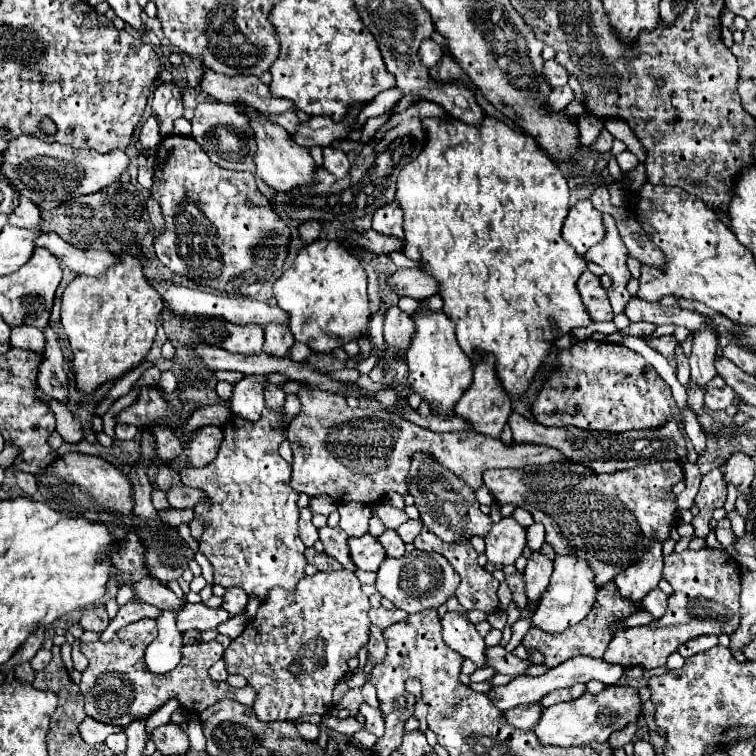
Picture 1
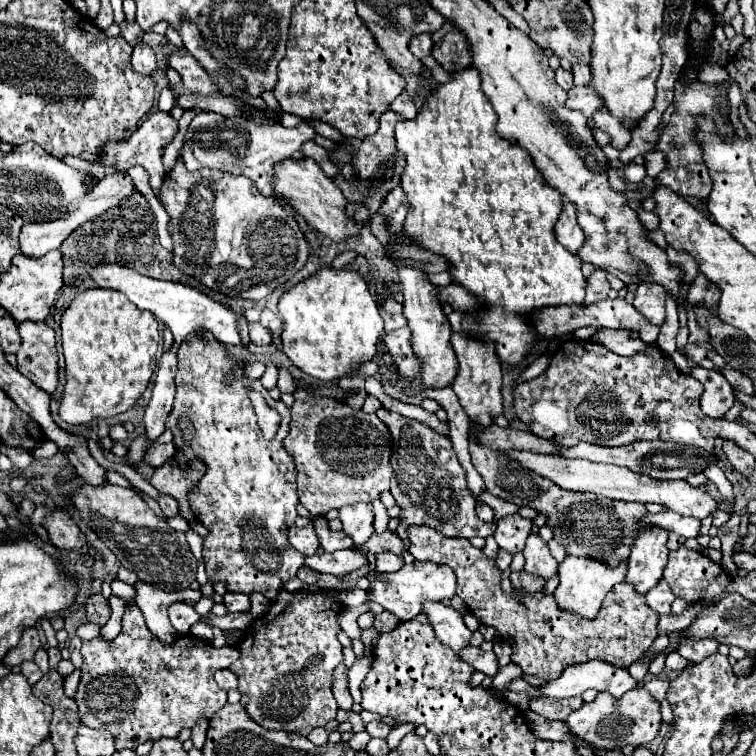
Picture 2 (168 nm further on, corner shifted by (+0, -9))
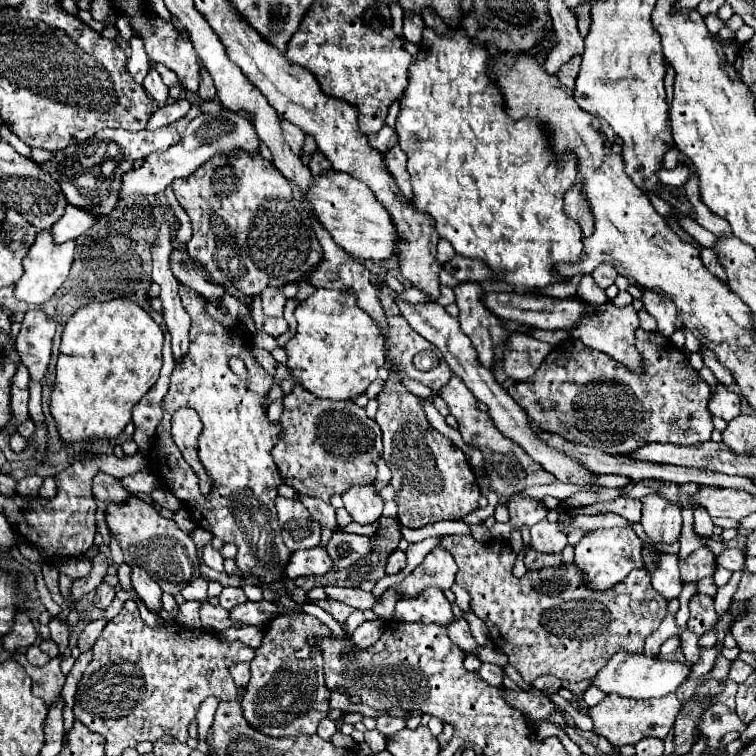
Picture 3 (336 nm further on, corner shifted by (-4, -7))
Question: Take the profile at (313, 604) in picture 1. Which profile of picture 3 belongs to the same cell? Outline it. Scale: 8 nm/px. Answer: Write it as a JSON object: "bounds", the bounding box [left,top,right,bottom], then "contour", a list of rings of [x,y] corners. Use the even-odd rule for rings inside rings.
{"bounds":[242,614,330,738],"contour":[[[278,614],[266,628],[262,646],[256,650],[256,658],[250,662],[252,666],[252,678],[246,686],[244,698],[242,698],[242,716],[244,720],[260,730],[266,736],[272,738],[290,738],[290,736],[300,736],[300,734],[314,734],[320,720],[326,718],[326,710],[330,708],[328,698],[330,692],[324,688],[324,668],[322,668],[322,658],[312,658],[314,654],[320,656],[318,648],[312,648],[306,640],[308,636],[330,636],[330,630],[314,616],[310,614]]]}

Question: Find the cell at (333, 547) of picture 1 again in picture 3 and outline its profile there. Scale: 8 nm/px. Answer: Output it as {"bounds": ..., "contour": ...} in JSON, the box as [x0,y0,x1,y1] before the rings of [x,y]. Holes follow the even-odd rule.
{"bounds":[300,494,336,530],"contour":[[[300,494],[300,502],[312,512],[312,516],[314,516],[322,526],[328,526],[330,530],[334,530],[334,526],[336,526],[336,514],[334,514],[332,504],[322,502],[322,500],[316,500],[316,498],[302,496],[302,494]]]}

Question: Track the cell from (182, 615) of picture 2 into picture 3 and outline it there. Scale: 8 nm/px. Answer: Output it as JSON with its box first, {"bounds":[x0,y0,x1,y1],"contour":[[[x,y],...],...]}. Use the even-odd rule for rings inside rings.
{"bounds":[200,604,244,630],"contour":[[[202,604],[200,608],[200,618],[202,618],[202,626],[204,628],[212,628],[212,630],[228,630],[228,628],[240,628],[244,624],[236,624],[232,618],[230,618],[230,612],[220,608],[220,606],[212,606],[212,604]]]}

